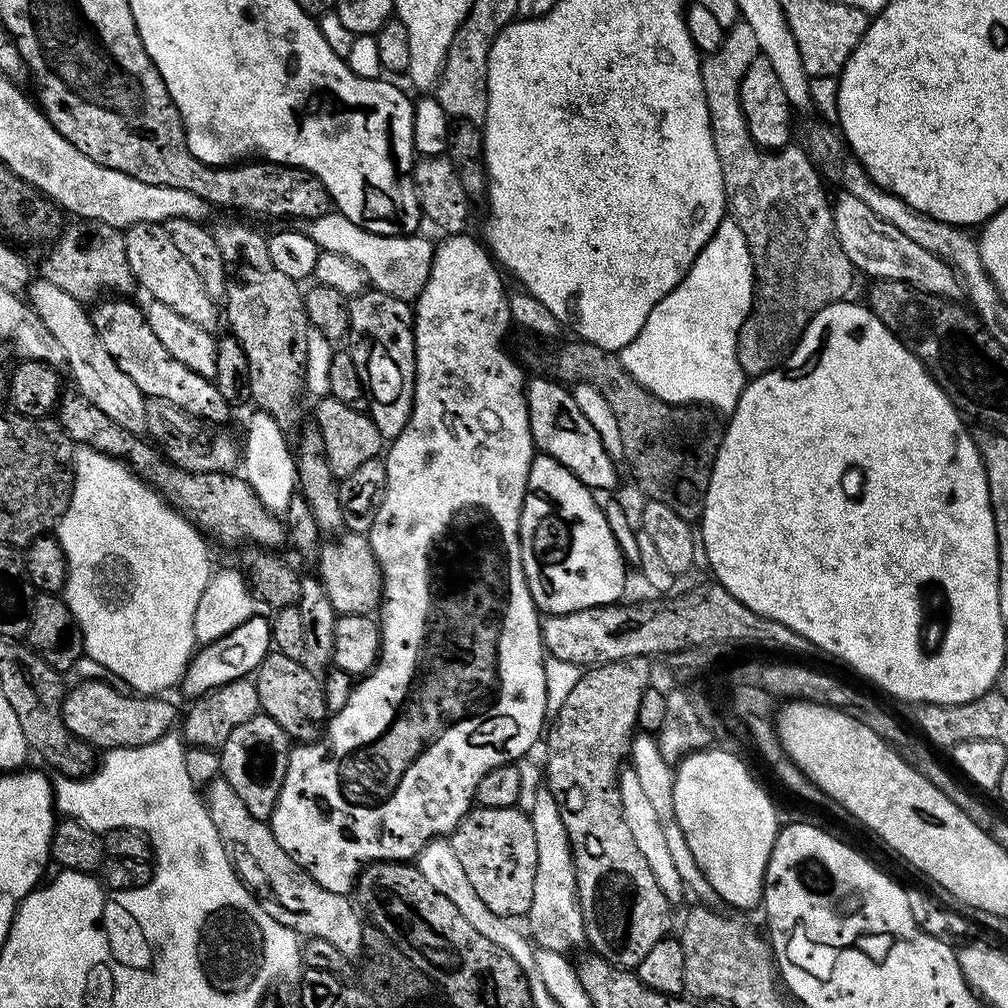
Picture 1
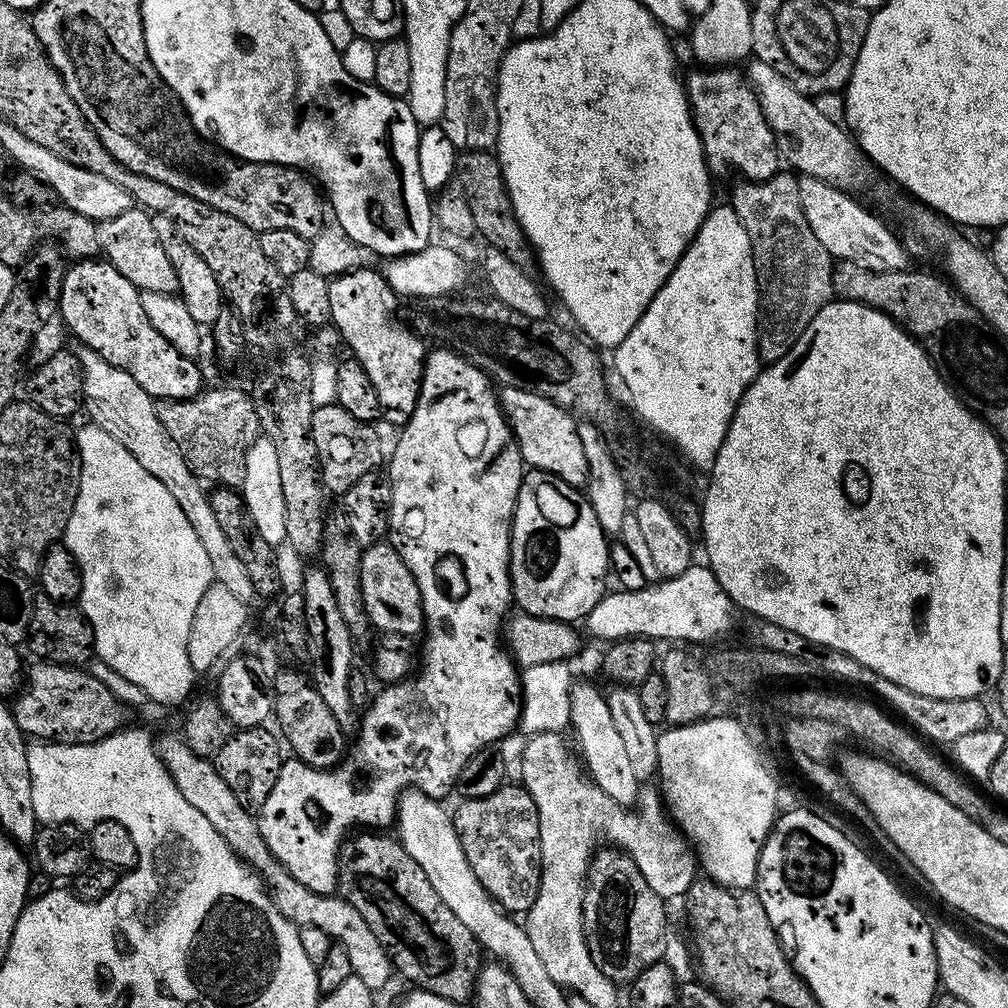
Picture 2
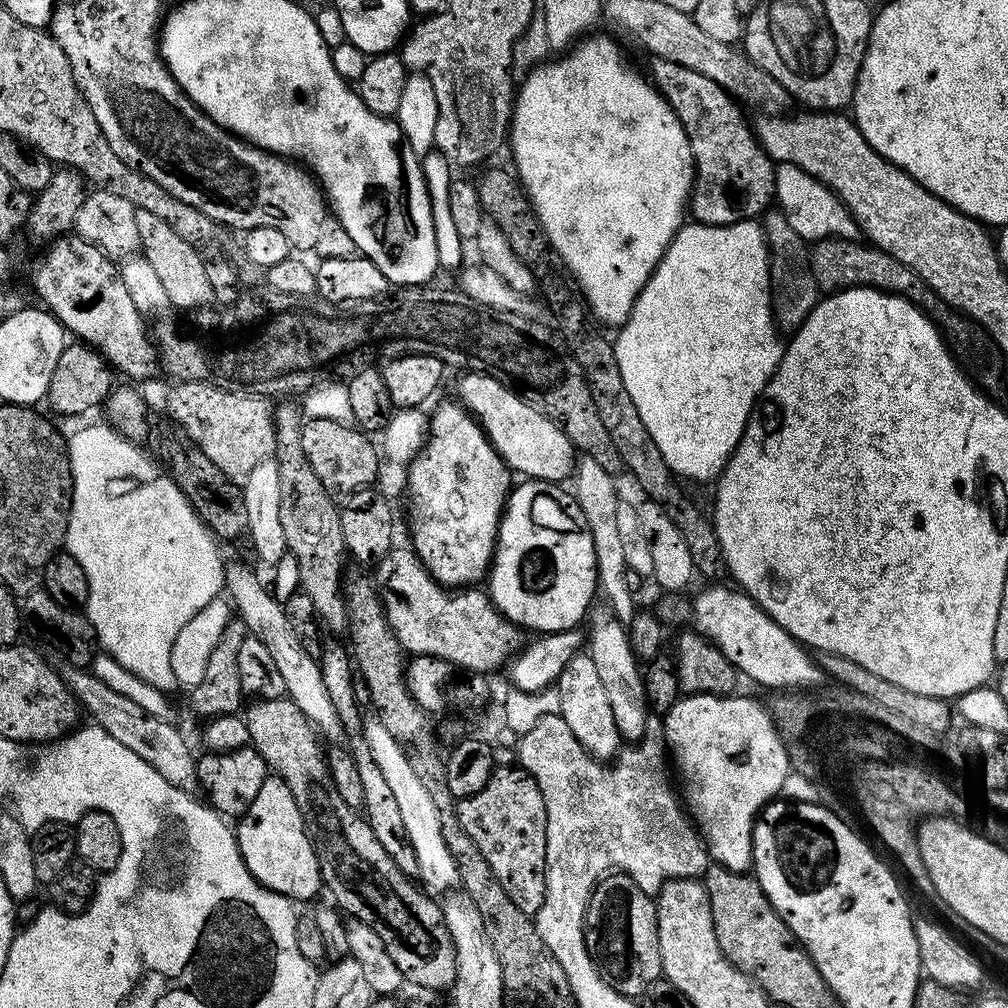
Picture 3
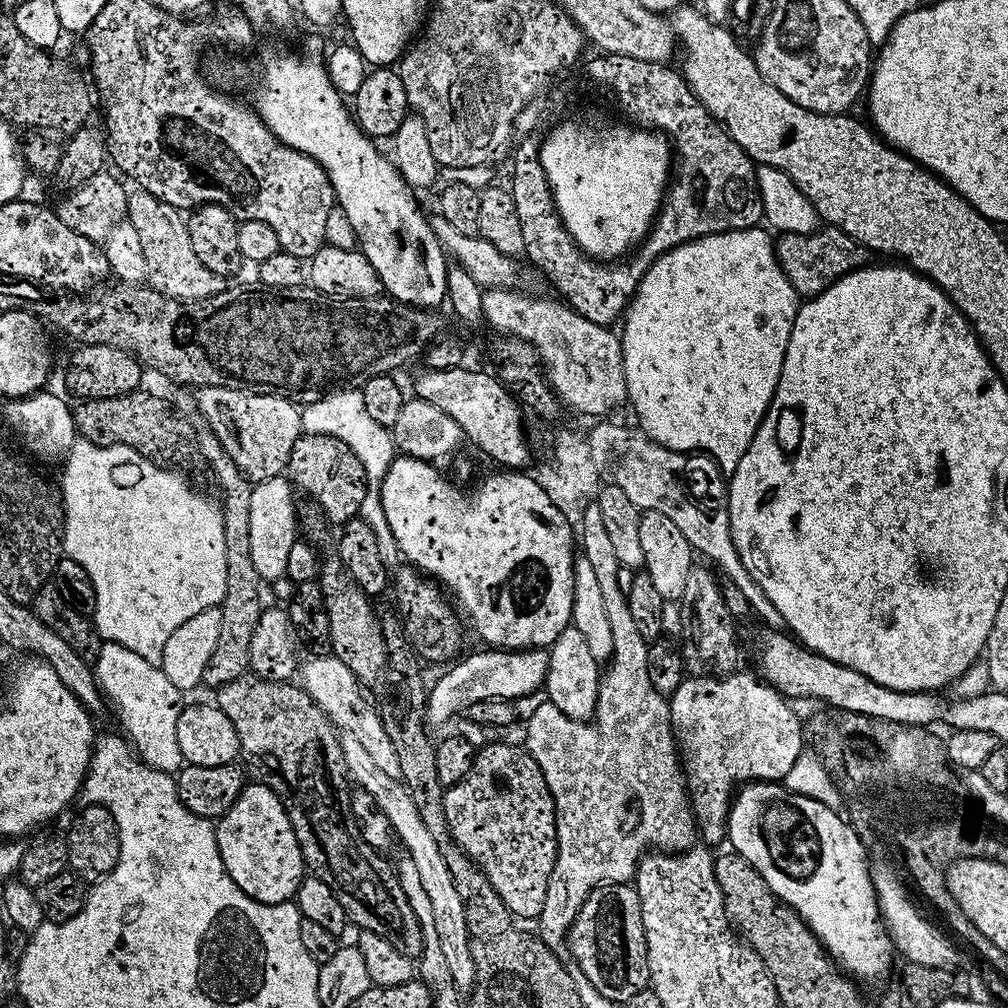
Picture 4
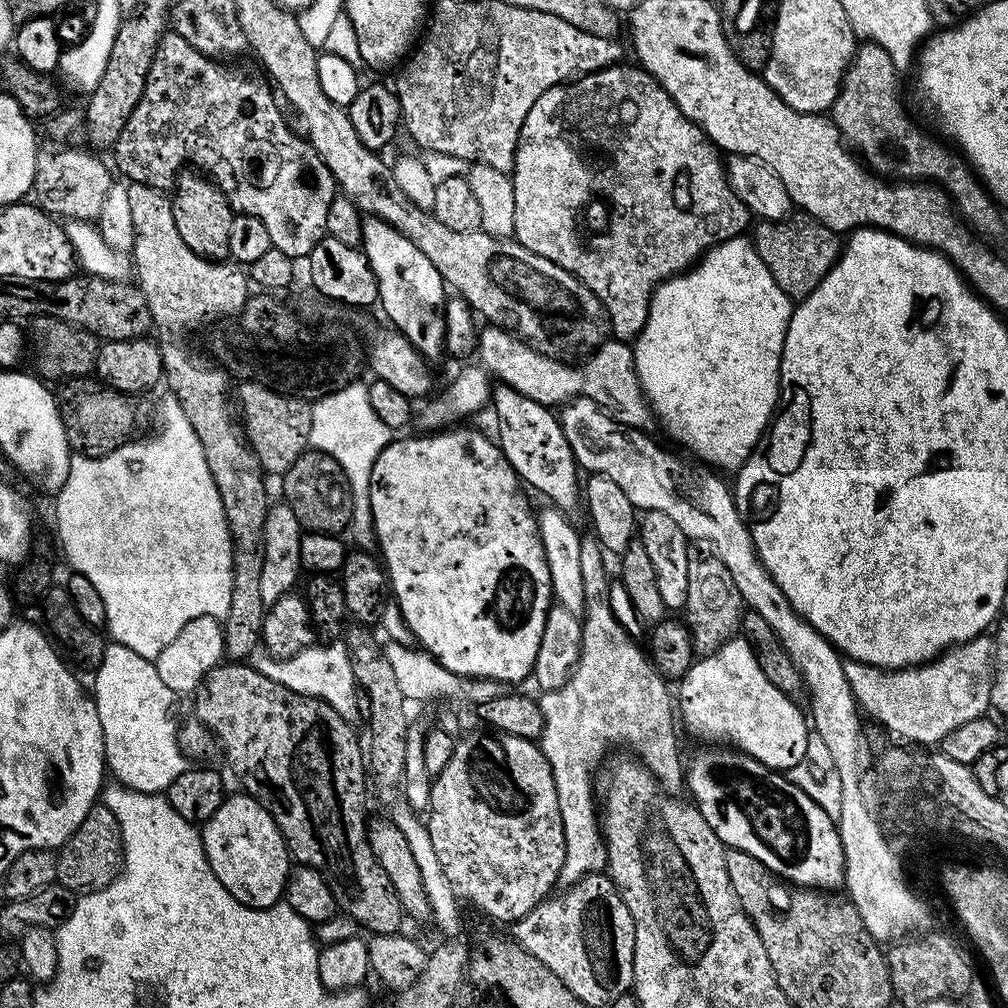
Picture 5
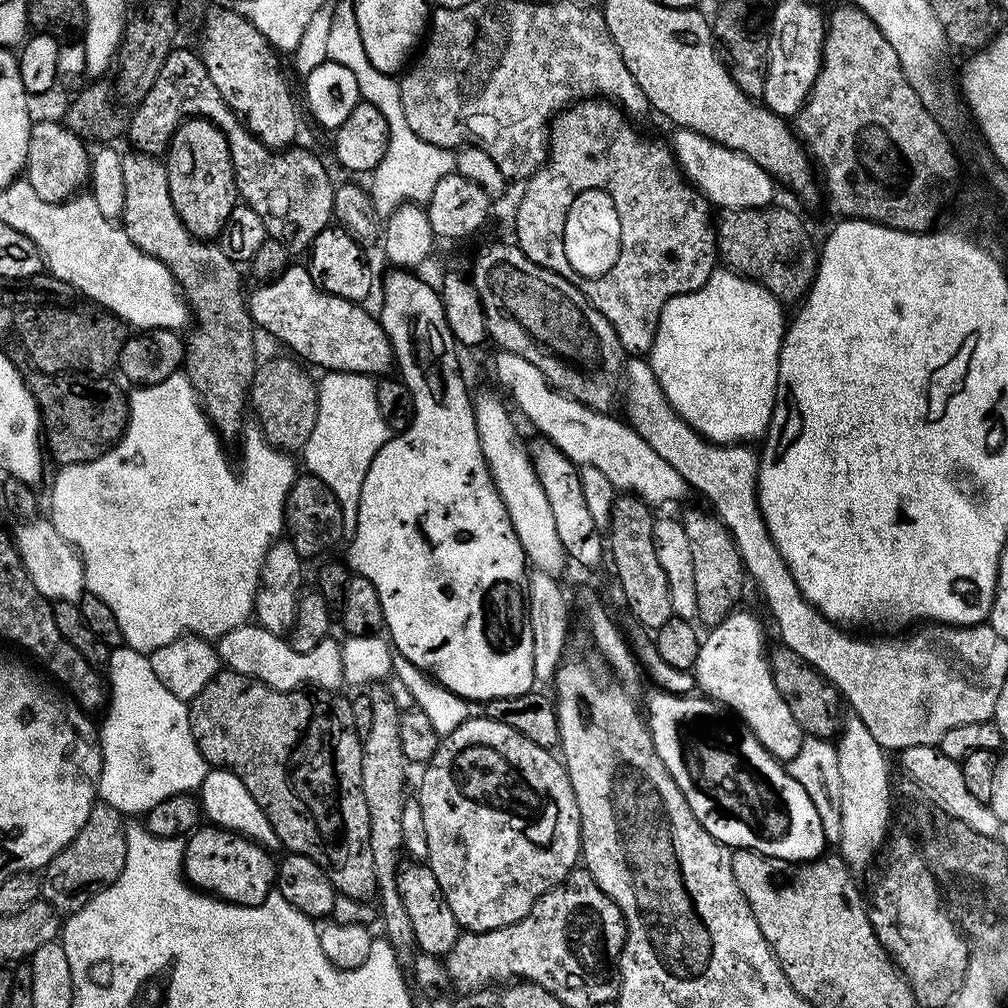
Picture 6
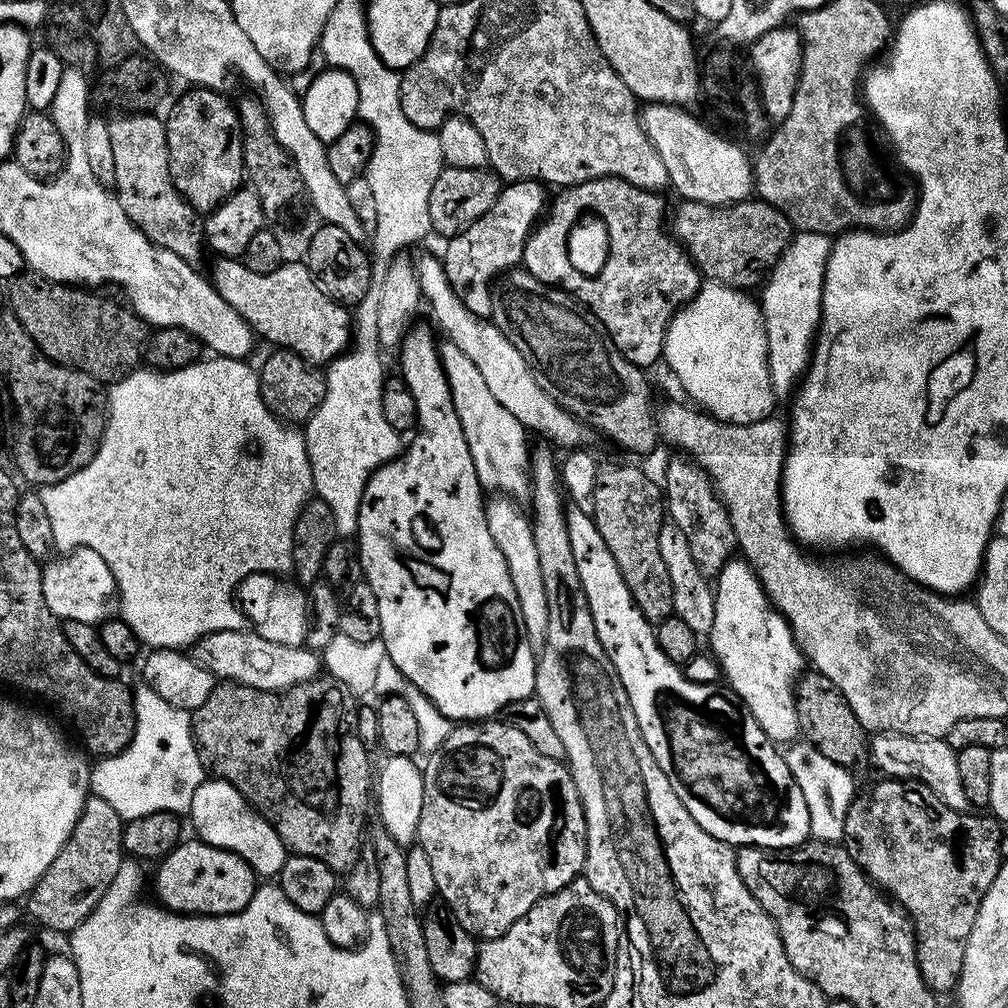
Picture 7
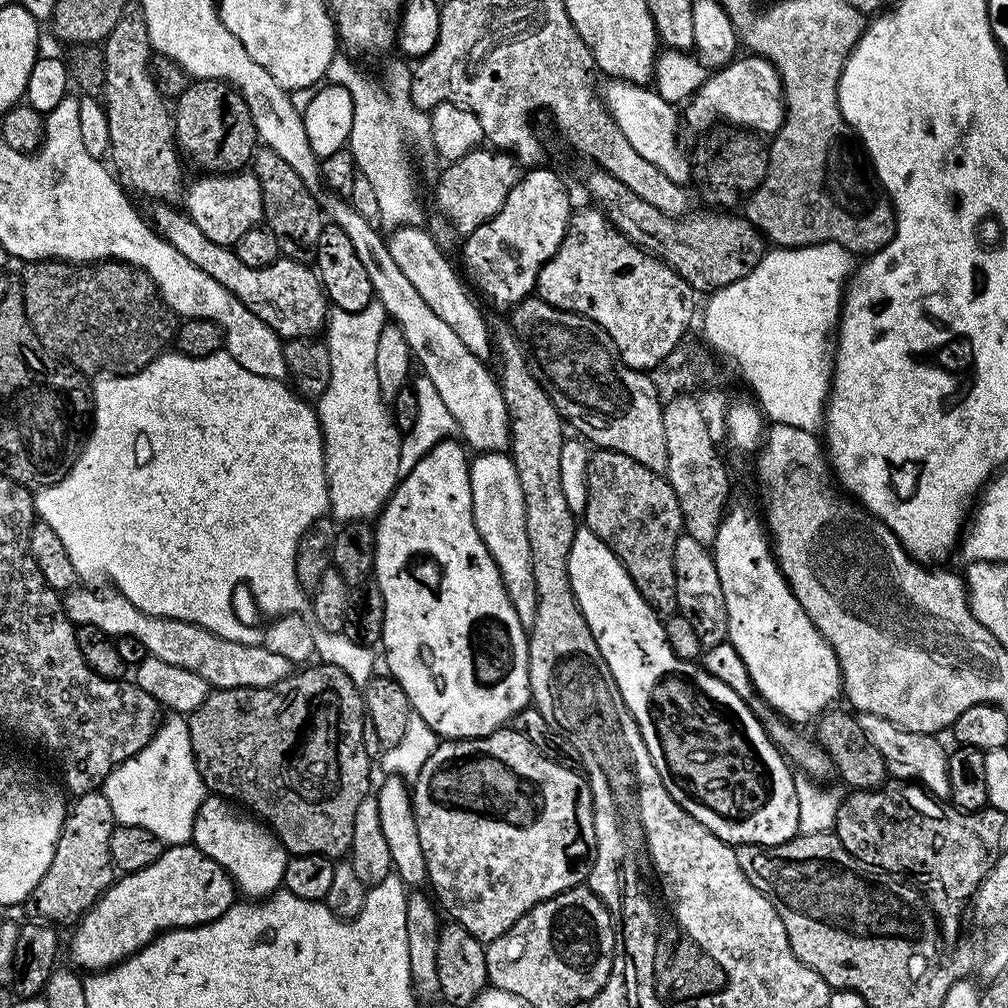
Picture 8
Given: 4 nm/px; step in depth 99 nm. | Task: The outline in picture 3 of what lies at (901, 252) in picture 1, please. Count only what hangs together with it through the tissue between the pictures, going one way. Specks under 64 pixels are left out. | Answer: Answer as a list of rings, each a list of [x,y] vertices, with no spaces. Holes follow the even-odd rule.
[[[777,163],[775,169],[776,195],[774,200],[778,205],[778,211],[786,218],[786,222],[790,222],[790,230],[794,230],[794,234],[798,234],[806,242],[829,238],[857,239],[856,220],[848,213],[846,205],[825,184],[818,182],[810,174],[806,174],[796,164]]]

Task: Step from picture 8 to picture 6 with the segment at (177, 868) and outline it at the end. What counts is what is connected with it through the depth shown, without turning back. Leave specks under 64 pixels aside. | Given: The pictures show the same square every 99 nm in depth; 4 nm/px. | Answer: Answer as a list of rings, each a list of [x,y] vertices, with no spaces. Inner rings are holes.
[[[200,826],[187,837],[184,845],[184,875],[193,888],[249,908],[261,904],[274,890],[277,861],[272,856],[269,849],[247,836],[239,836],[226,828]]]

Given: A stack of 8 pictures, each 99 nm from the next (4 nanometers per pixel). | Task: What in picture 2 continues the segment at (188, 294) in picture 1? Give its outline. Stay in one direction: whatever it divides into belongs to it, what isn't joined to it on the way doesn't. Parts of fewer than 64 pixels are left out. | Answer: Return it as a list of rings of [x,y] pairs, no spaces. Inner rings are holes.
[[[139,206],[127,208],[109,220],[99,221],[100,247],[108,263],[114,265],[122,274],[122,278],[130,278],[134,287],[145,292],[175,293],[180,283],[174,274],[174,266],[164,249],[164,243],[158,238],[158,230],[154,230],[152,216]]]

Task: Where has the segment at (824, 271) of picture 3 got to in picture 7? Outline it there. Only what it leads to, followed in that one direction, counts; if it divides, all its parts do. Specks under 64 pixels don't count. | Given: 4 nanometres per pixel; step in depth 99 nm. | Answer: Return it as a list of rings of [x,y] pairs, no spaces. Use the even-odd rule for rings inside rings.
[[[749,198],[736,204],[707,204],[681,199],[679,203],[676,213],[670,216],[671,231],[688,251],[701,277],[709,281],[741,290],[755,289],[788,248],[789,222],[765,200]]]

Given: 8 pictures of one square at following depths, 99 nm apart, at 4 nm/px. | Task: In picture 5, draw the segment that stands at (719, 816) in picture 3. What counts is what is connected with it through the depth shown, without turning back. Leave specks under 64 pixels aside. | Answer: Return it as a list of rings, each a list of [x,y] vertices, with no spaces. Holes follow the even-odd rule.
[[[733,638],[728,640],[714,654],[709,656],[701,656],[691,666],[688,673],[684,675],[684,679],[679,681],[680,696],[678,692],[678,716],[684,719],[684,724],[696,736],[701,736],[704,742],[723,742],[725,745],[731,746],[733,749],[739,750],[745,756],[752,756],[758,762],[762,762],[768,768],[773,770],[789,770],[798,765],[802,756],[806,753],[807,738],[810,733],[810,724],[806,719],[805,713],[796,709],[797,701],[791,696],[784,696],[782,690],[778,690],[778,686],[774,686],[774,682],[766,679],[766,674],[762,674],[762,670],[758,667],[758,658],[754,658],[754,650],[750,650],[750,646],[743,638]]]

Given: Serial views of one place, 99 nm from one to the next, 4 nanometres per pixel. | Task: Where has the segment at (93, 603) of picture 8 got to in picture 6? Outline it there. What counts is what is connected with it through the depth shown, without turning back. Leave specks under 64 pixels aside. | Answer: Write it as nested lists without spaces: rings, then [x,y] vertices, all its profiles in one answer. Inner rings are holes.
[[[35,518],[19,525],[14,543],[16,556],[23,564],[30,582],[38,586],[38,594],[42,594],[49,602],[58,600],[79,601],[85,595],[84,564],[80,560],[80,554],[76,548],[58,534],[51,519]],[[249,622],[230,630],[225,636],[219,637],[218,651],[220,663],[225,669],[261,680],[272,688],[283,692],[299,689],[301,686],[315,686],[320,690],[336,690],[343,685],[343,654],[341,645],[335,639],[323,640],[309,652],[299,652],[283,635]]]

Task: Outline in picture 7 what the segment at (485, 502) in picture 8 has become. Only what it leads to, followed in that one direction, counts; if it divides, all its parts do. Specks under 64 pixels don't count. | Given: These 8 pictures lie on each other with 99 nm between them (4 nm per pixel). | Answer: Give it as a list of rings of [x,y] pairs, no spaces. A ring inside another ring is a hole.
[[[496,494],[485,503],[484,513],[490,526],[490,536],[498,542],[506,566],[510,570],[510,580],[518,594],[518,606],[522,610],[522,622],[526,626],[526,638],[534,650],[543,648],[546,630],[550,626],[550,606],[546,600],[546,585],[542,582],[542,565],[538,562],[538,546],[534,546],[532,521],[519,503],[511,496]]]

